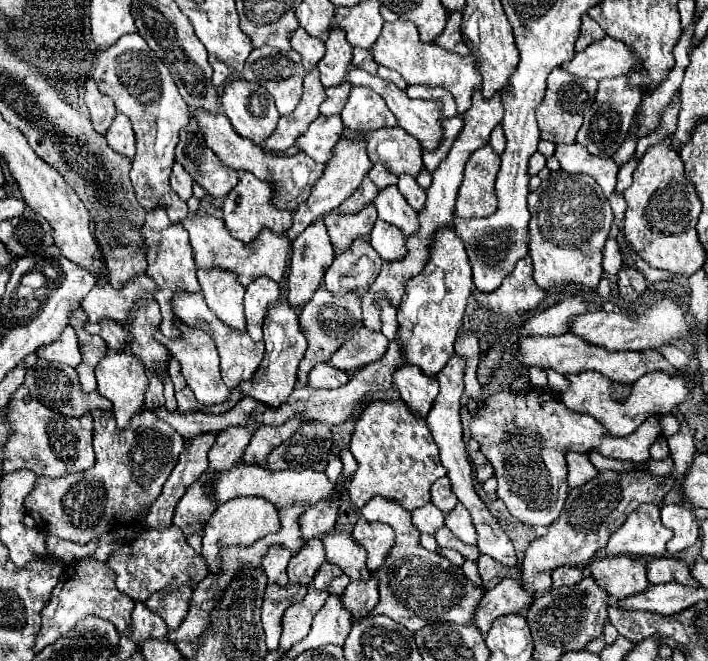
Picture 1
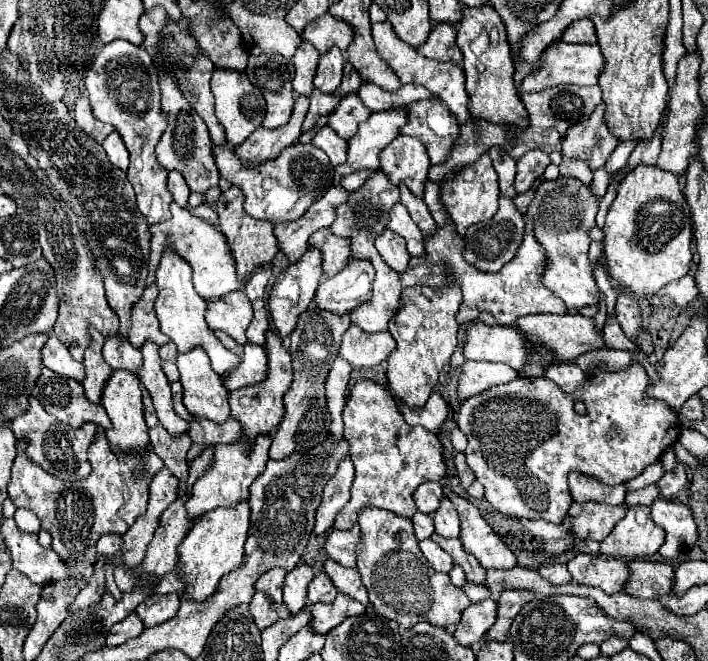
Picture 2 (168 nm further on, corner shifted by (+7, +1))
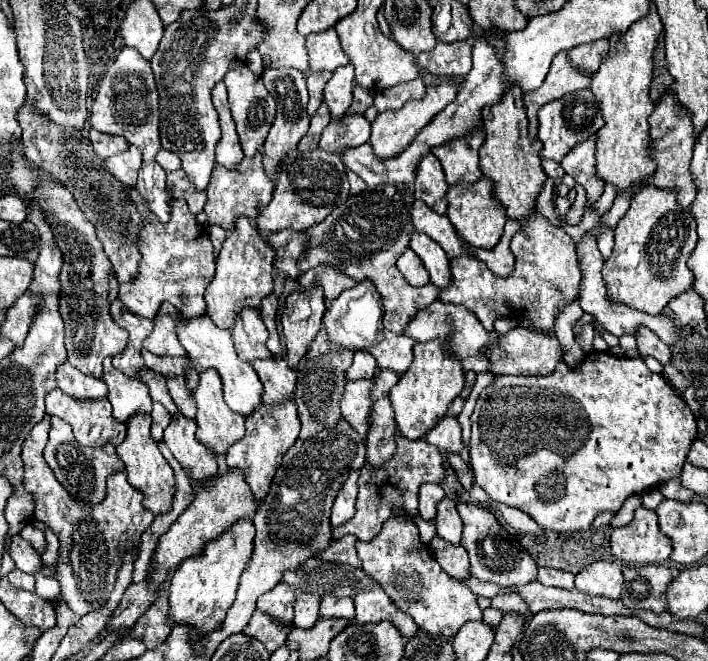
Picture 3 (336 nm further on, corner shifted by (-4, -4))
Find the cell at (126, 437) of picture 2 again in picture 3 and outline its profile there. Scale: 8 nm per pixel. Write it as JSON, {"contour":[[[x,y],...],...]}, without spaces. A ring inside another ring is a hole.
{"contour":[[[135,413],[135,417],[127,419],[127,437],[117,447],[117,455],[125,463],[127,481],[133,487],[143,491],[143,495],[145,495],[143,505],[147,509],[155,511],[155,513],[171,511],[171,499],[173,499],[173,493],[175,493],[175,479],[173,479],[173,471],[171,471],[169,463],[165,461],[155,439],[151,437],[151,415]]]}

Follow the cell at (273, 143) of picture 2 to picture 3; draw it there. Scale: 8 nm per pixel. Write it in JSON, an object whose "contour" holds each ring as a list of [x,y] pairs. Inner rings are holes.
{"contour":[[[259,149],[259,153],[255,153],[255,157],[251,157],[251,159],[245,157],[235,169],[223,169],[223,165],[217,165],[213,175],[211,175],[211,183],[207,187],[207,203],[203,209],[207,213],[207,223],[215,223],[215,225],[221,225],[225,229],[231,229],[233,221],[239,215],[255,219],[259,215],[257,205],[259,203],[267,205],[271,201],[275,181],[277,181],[277,175],[267,177],[267,173],[263,169],[261,149]]]}

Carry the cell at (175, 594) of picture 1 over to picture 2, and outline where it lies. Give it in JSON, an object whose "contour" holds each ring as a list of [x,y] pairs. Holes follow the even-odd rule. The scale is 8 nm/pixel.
{"contour":[[[178,594],[150,596],[148,600],[144,600],[136,608],[136,614],[142,618],[144,628],[152,628],[152,626],[158,626],[158,624],[170,620],[176,614],[178,606],[180,606],[180,596]]]}

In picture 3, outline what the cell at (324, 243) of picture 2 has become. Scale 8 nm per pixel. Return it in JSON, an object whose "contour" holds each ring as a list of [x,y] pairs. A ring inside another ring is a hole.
{"contour":[[[317,265],[313,269],[309,269],[307,273],[303,273],[299,277],[299,285],[301,289],[309,289],[317,283],[321,283],[323,291],[325,291],[325,299],[335,299],[341,291],[349,289],[355,285],[355,279],[347,277],[341,273],[341,269],[335,269],[331,265]]]}

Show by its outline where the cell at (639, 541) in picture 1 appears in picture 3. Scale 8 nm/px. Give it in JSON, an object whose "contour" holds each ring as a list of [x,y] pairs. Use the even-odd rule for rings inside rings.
{"contour":[[[639,507],[629,525],[611,531],[611,553],[633,567],[659,565],[671,555],[671,539],[661,533],[657,515]]]}

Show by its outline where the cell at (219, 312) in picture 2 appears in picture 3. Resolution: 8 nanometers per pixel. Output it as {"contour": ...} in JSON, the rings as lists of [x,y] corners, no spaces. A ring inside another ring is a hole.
{"contour":[[[251,307],[243,309],[235,319],[231,335],[233,335],[237,355],[243,361],[251,363],[255,359],[269,359],[271,357],[269,349],[265,347],[267,329],[265,329],[257,309],[251,309]]]}

